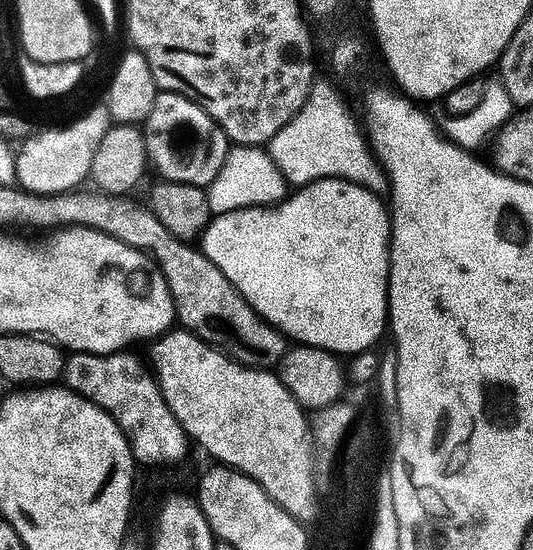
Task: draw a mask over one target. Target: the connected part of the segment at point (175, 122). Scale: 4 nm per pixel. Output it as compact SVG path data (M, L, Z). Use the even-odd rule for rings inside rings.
M160 92L145 123L147 159L150 167L160 172L164 181L185 183L207 190L221 173L226 158L233 147L230 140L189 98L172 92Z

